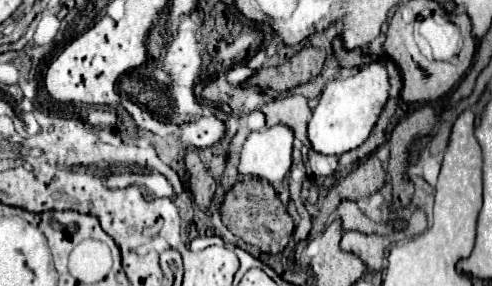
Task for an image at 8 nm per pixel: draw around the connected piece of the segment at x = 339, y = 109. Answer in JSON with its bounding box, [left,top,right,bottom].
[308,61,390,155]

